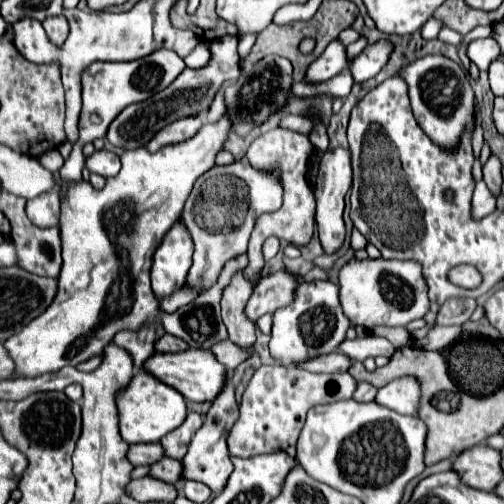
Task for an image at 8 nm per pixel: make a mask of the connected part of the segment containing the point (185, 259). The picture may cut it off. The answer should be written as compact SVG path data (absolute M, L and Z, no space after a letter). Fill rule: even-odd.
M176 221L154 253L152 291L156 297L168 295L186 283L186 275L192 265L192 253L192 235L180 221Z

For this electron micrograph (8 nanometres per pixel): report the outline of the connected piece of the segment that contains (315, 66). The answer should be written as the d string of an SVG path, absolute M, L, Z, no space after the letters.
M332 41L326 51L312 63L312 67L308 67L304 81L306 83L322 83L328 81L332 77L336 77L342 69L344 69L344 51L346 47L340 47L340 41Z

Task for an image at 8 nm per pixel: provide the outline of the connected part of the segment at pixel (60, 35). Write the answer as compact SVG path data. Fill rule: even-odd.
M56 15L56 17L48 17L42 21L42 25L48 33L48 39L56 45L62 47L62 43L68 37L68 21L64 15Z

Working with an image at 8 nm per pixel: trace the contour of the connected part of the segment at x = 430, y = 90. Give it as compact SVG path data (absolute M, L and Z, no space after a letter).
M426 55L416 59L414 63L406 65L400 71L400 77L408 83L410 103L418 125L434 139L434 143L444 145L446 149L456 147L458 137L468 129L474 127L474 91L470 85L470 77L466 71L442 55Z

